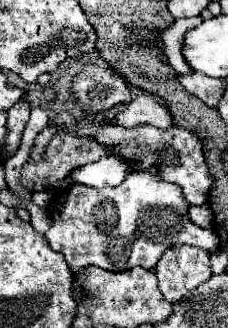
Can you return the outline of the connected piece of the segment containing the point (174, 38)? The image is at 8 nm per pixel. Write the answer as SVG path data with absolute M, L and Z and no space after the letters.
M200 16L198 18L176 20L168 28L164 28L160 34L154 34L154 42L164 52L168 66L172 66L178 74L180 72L192 72L192 68L186 64L186 60L182 60L182 32L186 32L186 28L198 26L200 22L202 22Z

